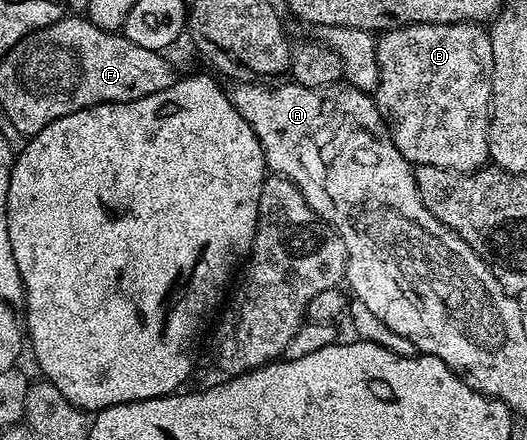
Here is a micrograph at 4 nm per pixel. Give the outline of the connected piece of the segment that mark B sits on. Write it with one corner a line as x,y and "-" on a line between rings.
408,24
406,28
393,28
389,32
380,33
377,42
377,61
379,62
379,82
375,89
377,109
389,136
395,142
399,154
407,158
410,164
416,166
439,166
448,172
465,172
465,84
488,85
493,74
493,55
491,54
491,38
488,31
480,24

